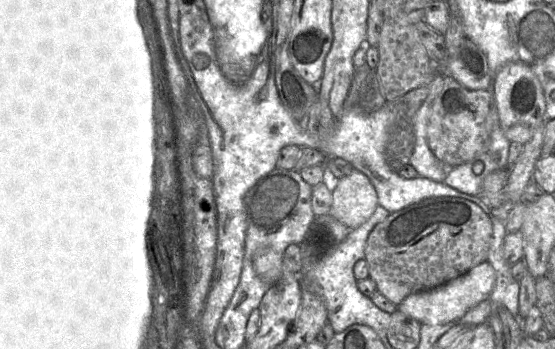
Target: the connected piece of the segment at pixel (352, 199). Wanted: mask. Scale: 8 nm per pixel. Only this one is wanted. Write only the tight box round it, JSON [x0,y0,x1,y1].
[330,169,379,229]

